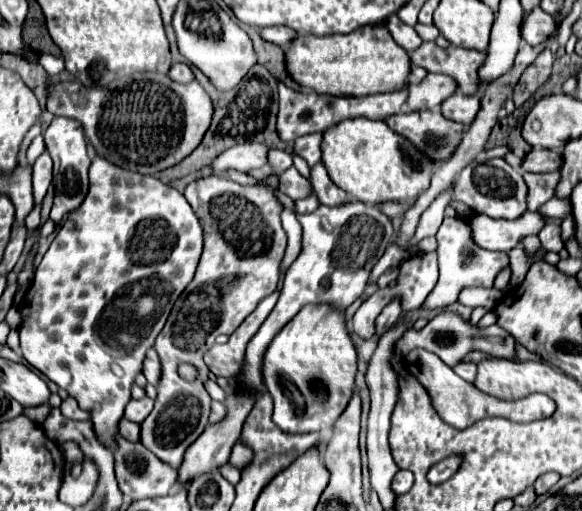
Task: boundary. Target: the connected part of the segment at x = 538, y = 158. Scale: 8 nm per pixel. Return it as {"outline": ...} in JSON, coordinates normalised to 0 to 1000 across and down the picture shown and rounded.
{"outline":[[[921,290],[911,301],[904,301],[897,329],[904,337],[948,337],[962,333],[966,325],[966,294],[935,294]]]}

